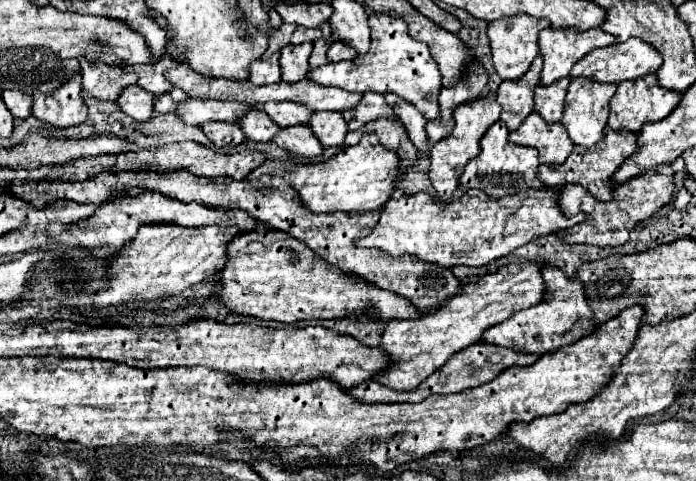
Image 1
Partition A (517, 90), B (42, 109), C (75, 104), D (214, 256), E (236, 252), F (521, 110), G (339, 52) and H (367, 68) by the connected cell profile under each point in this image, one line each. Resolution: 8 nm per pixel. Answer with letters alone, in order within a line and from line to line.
A F
B C
D
E
G
H

